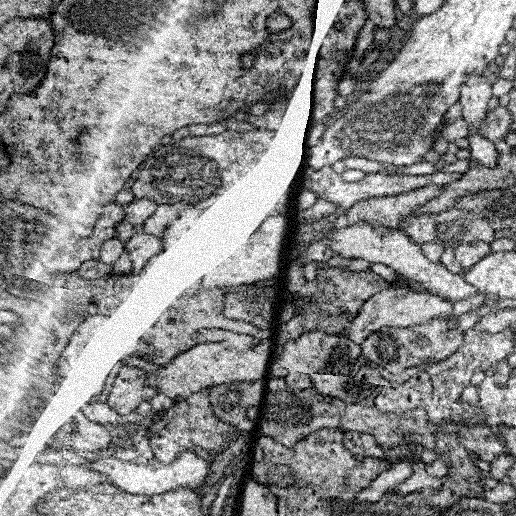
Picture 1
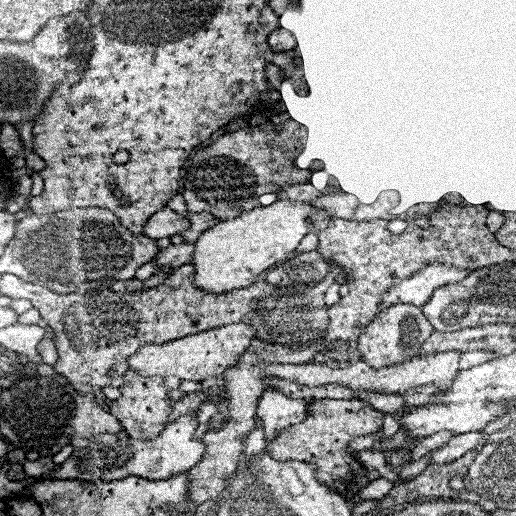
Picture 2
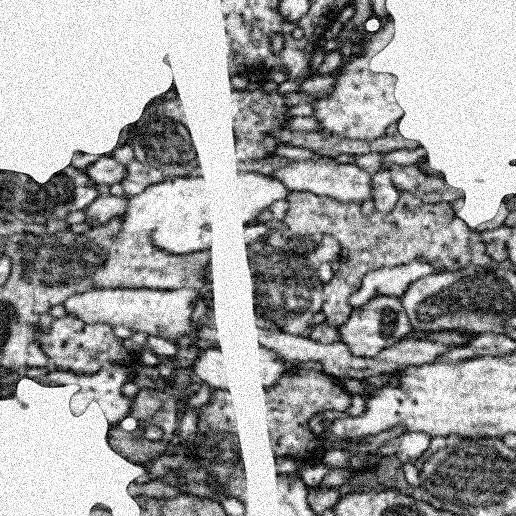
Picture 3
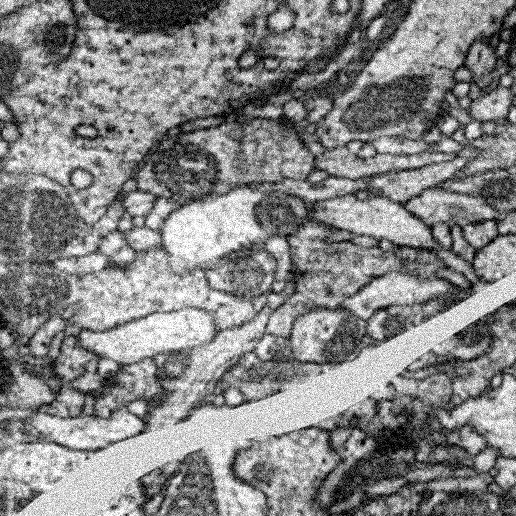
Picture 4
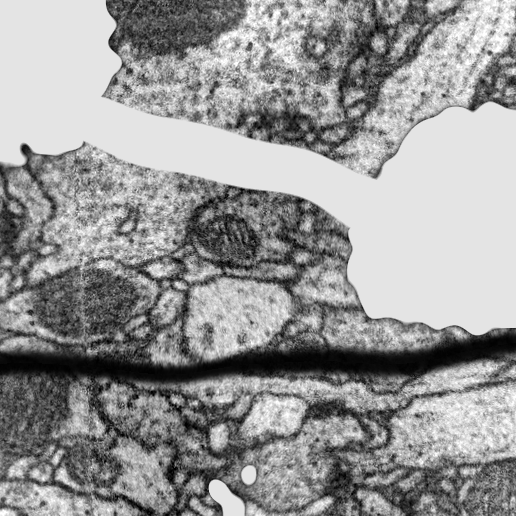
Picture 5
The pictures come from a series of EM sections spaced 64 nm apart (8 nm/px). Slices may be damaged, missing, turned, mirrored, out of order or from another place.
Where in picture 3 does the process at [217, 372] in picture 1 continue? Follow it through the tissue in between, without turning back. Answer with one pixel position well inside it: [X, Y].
[164, 314]

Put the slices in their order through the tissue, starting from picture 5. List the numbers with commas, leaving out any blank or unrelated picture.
5, 3, 2, 4, 1

